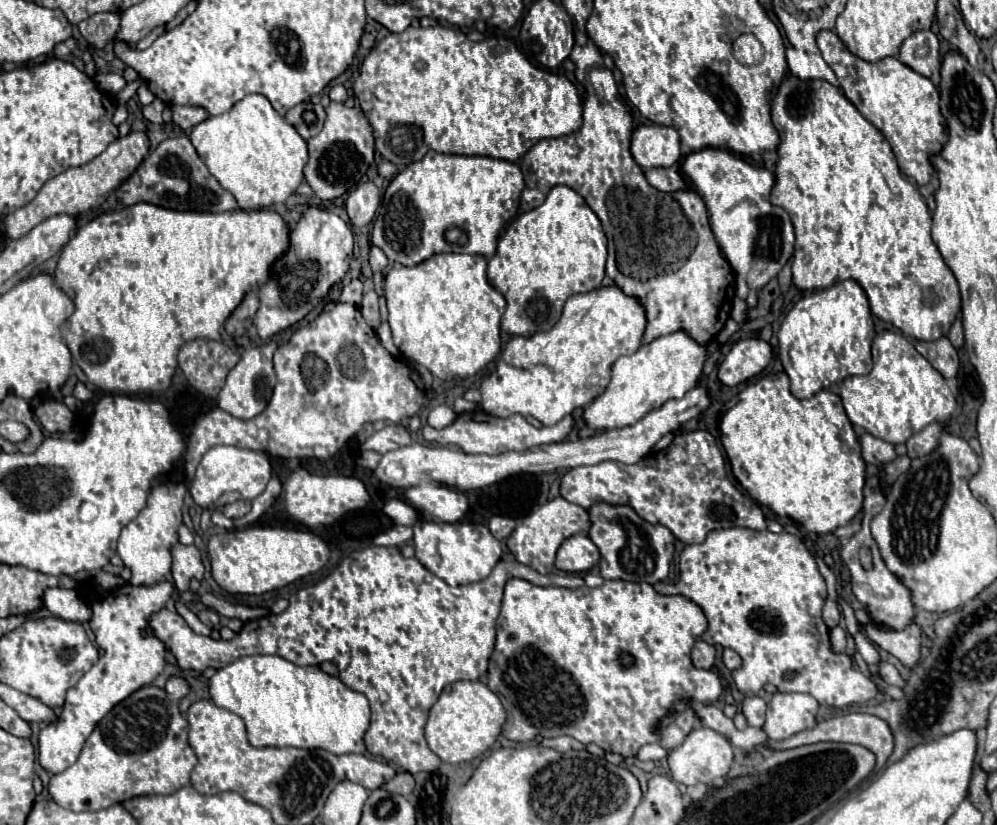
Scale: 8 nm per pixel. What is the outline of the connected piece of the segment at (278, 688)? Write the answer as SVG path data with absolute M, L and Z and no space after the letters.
M305 650L305 664L301 662L303 656L295 658L293 664L277 654L253 654L253 656L241 656L217 672L214 668L208 668L202 673L202 677L211 678L209 680L211 700L219 708L231 710L239 718L243 718L247 726L247 738L255 748L295 747L307 748L307 750L323 748L331 754L363 754L365 752L363 736L369 730L369 718L371 718L367 696L347 688L339 678L325 674L319 666L307 666L320 665L315 664L311 652Z

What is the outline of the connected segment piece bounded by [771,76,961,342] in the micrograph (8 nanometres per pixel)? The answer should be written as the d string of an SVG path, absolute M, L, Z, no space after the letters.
M787 76L773 102L771 102L771 116L773 116L773 124L779 132L779 138L781 138L781 144L777 148L779 152L779 162L777 162L777 168L775 168L775 186L773 186L773 194L771 194L771 202L775 206L781 206L789 216L791 216L791 222L793 222L793 228L795 228L795 254L793 254L793 284L803 288L803 290L823 290L823 288L829 288L833 284L837 284L839 280L855 280L857 284L861 284L861 288L865 290L867 298L869 298L869 306L871 306L871 312L881 318L883 322L891 322L893 326L897 326L905 336L913 338L913 340L925 340L925 342L935 342L943 336L949 334L949 328L953 326L955 318L959 316L961 312L961 292L959 292L959 286L957 286L957 280L953 276L953 272L947 268L947 264L943 262L935 242L931 240L931 216L929 216L929 208L925 204L925 200L921 198L919 190L907 182L907 178L901 174L899 166L897 166L897 160L895 160L895 154L889 146L889 142L885 140L885 136L871 124L867 122L859 110L843 96L839 94L839 90L835 86L831 86L829 82L825 80L809 80L809 82L803 82L795 76Z

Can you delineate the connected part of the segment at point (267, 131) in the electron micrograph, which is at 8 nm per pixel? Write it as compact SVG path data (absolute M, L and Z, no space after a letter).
M249 94L229 112L209 116L191 130L189 138L209 172L235 196L243 210L281 204L305 180L303 168L309 160L307 142L283 116L279 116L263 94Z

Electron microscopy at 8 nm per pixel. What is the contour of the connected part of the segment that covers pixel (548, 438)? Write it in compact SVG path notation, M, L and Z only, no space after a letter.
M479 414L479 422L467 418L467 416L457 416L457 420L443 428L443 430L435 430L431 426L423 428L423 438L427 442L435 442L441 446L453 444L459 446L463 452L467 454L501 454L501 452L509 452L509 450L529 450L535 444L545 444L545 442L561 442L567 438L567 434L573 428L573 418L565 416L561 422L553 424L553 426L531 426L523 416L513 414L509 418L497 418L497 416L487 416L487 414Z

